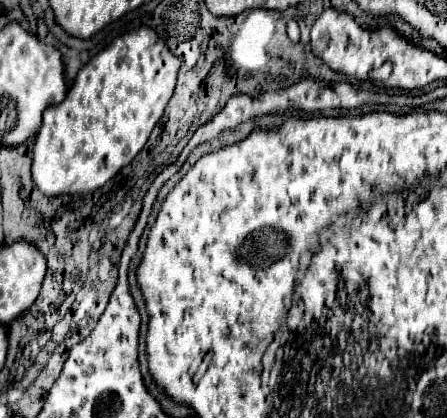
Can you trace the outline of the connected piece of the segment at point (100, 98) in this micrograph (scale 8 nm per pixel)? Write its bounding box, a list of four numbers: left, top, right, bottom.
[32,27,180,197]

